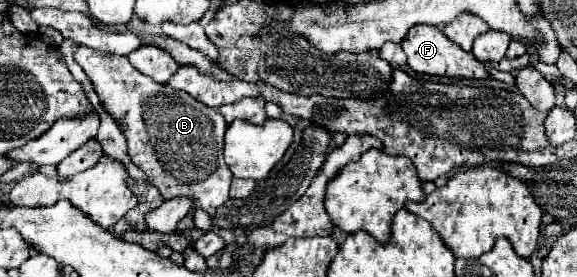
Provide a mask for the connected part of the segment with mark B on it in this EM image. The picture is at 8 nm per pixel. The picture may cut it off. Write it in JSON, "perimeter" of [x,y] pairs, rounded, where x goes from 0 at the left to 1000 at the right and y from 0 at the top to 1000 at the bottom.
{"perimeter":[[[137,166],[130,217],[165,310],[175,375],[199,440],[213,462],[220,505],[220,556],[241,599],[258,657],[276,679],[279,708],[303,715],[324,708],[334,722],[328,773],[307,809],[307,830],[331,830],[338,758],[355,758],[366,787],[397,722],[400,614],[386,578],[386,491],[393,440],[376,390],[362,390],[314,325],[279,310],[227,238],[220,202],[175,195]]]}

